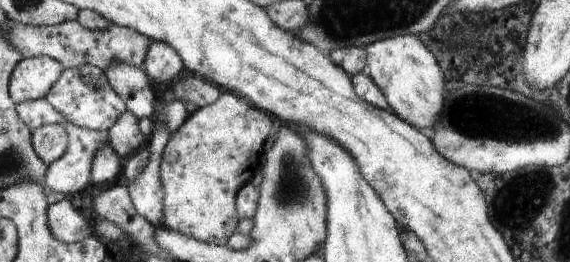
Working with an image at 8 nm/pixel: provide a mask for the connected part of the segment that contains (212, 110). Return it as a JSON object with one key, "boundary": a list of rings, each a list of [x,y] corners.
{"boundary":[[[223,93],[209,107],[197,109],[187,123],[171,133],[169,145],[163,153],[161,163],[161,181],[165,189],[165,211],[163,211],[163,225],[167,229],[173,229],[177,233],[189,235],[199,241],[218,246],[227,245],[227,241],[237,231],[239,225],[238,207],[235,207],[237,195],[241,187],[253,181],[253,177],[261,171],[261,154],[265,153],[265,143],[269,135],[273,133],[273,117],[251,103],[247,103],[243,97],[235,93]]]}

